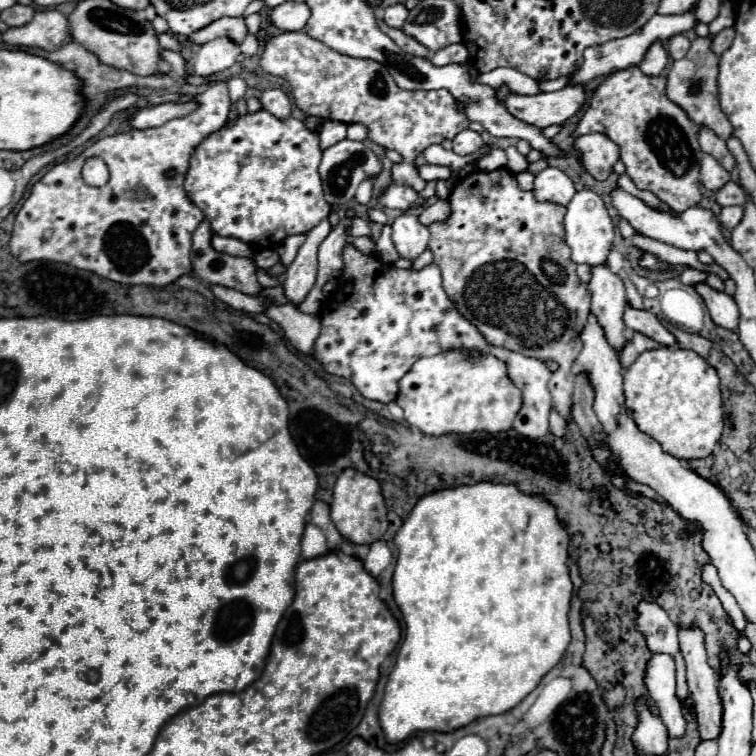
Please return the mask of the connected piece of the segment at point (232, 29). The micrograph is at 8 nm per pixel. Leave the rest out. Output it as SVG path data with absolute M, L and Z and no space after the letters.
M221 18L219 22L213 22L211 26L207 26L207 30L199 30L199 32L191 34L189 40L195 44L203 44L203 42L209 42L217 36L227 36L233 42L241 44L247 36L245 18Z

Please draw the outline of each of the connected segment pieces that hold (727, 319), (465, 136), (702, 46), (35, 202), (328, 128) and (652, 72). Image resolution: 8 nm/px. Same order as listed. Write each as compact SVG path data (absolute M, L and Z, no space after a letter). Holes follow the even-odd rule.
M697 284L695 288L701 294L701 298L705 300L713 322L721 328L735 330L739 324L739 310L737 310L735 300L731 296L727 296L725 292L711 290L707 284Z
M463 130L453 138L453 152L455 154L471 154L475 150L479 150L483 146L481 134L473 132L473 130Z
M695 38L685 58L675 60L667 72L667 98L675 102L683 112L697 124L713 130L719 138L727 140L733 132L731 122L719 108L719 88L717 88L717 74L719 74L719 56L711 50L711 38Z
M215 82L207 92L195 96L195 100L199 102L199 108L195 112L191 112L187 118L175 118L159 128L147 128L147 130L129 130L129 132L121 132L121 134L115 134L115 136L105 136L105 138L99 138L95 140L93 144L89 144L77 158L71 158L71 160L65 160L65 162L59 162L55 164L53 168L47 170L47 174L35 182L31 186L31 192L29 192L29 198L23 202L21 210L17 212L15 216L15 224L13 224L13 232L11 232L11 240L9 240L9 250L11 254L19 260L19 262L33 262L33 260L49 260L49 262L59 262L59 264L69 264L77 270L87 270L87 272L93 272L101 278L107 278L107 280L113 280L113 282L119 282L119 284L147 284L147 286L167 286L171 282L175 282L179 276L183 274L191 274L191 238L193 238L193 232L197 230L197 226L203 222L203 212L189 200L185 188L183 188L183 182L185 182L185 174L189 170L189 158L193 154L193 150L213 132L221 130L225 126L225 120L227 120L227 114L231 110L231 100L229 100L229 92L227 92L227 84L225 82ZM91 156L99 156L105 160L105 164L109 166L109 172L111 172L111 178L105 186L101 188L95 188L95 186L87 186L81 178L81 166L87 158ZM167 170L175 170L175 176L169 178L167 176Z
M327 120L319 132L319 148L325 150L327 146L333 146L335 142L341 142L347 134L347 126L343 122L331 122Z
M655 42L649 48L649 52L643 58L643 62L639 64L641 72L647 74L647 76L661 76L663 70L665 70L665 66L667 66L667 52L665 52L665 48L663 48L661 42Z

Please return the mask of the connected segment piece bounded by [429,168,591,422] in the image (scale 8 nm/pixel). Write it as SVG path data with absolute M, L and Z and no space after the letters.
M497 168L493 172L473 170L459 178L449 194L449 206L449 218L429 226L429 250L433 252L433 262L441 268L447 296L461 316L465 316L491 346L521 354L525 350L529 358L555 360L559 364L559 370L551 376L549 392L553 396L553 408L571 422L571 394L575 382L571 364L583 348L581 330L587 324L591 294L577 278L577 266L571 262L571 250L565 244L563 216L567 208L555 202L535 200L533 192L519 188L515 174L507 168Z

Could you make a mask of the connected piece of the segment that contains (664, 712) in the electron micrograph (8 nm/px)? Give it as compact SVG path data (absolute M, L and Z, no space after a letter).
M653 654L645 666L643 682L649 698L657 704L659 716L673 738L683 738L687 720L675 694L675 660L669 654Z

